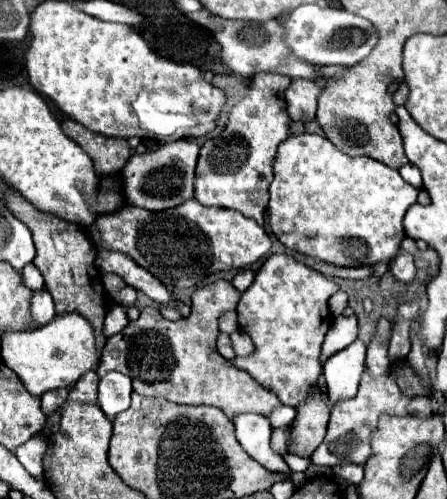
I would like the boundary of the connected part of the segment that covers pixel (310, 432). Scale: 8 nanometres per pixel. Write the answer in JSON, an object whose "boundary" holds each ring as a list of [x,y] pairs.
{"boundary":[[[316,384],[310,396],[300,406],[296,406],[296,418],[292,422],[288,444],[290,454],[310,458],[312,452],[322,444],[330,418],[330,408],[326,402],[328,396],[324,394],[322,386]]]}

